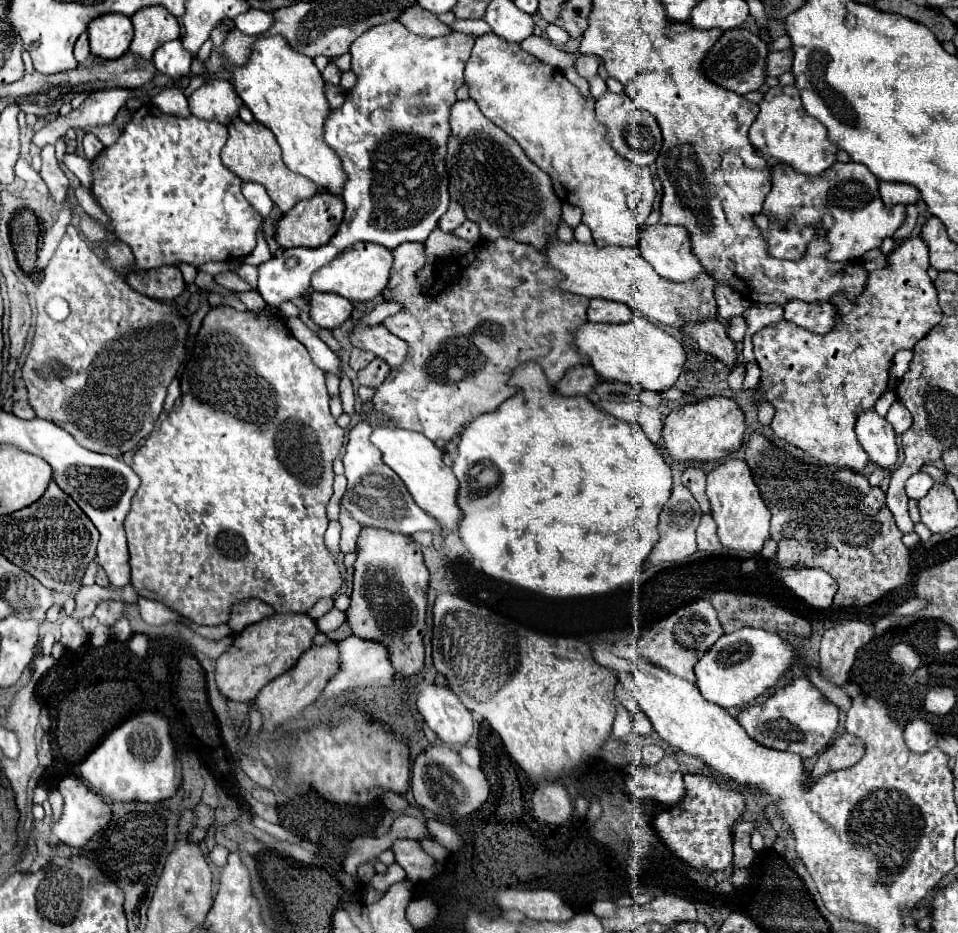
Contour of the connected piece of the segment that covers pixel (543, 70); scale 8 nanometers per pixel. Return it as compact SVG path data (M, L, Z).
M494 32L476 40L472 56L466 62L466 84L470 86L470 98L478 104L482 114L512 136L526 156L536 162L540 170L554 178L554 190L566 204L582 210L582 224L592 230L596 246L636 246L638 228L652 212L656 196L652 184L652 172L646 166L638 166L628 158L614 152L606 140L606 126L596 118L596 100L584 98L580 90L564 78L564 74L552 66L542 64L534 56L520 50L518 44L510 44Z

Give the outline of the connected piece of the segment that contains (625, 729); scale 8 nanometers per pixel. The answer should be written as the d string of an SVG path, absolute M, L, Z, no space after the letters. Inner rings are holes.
M616 702L616 710L618 710L618 716L616 716L616 722L614 722L614 730L612 730L612 736L616 740L622 740L626 738L630 732L632 732L632 722L630 722L630 714L628 710Z

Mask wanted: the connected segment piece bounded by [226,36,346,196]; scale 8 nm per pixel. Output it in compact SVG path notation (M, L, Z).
M266 36L254 42L250 62L244 68L234 70L228 66L226 70L234 74L232 84L254 118L274 132L282 148L284 164L292 172L310 178L316 186L342 196L346 172L340 156L324 142L324 122L332 110L324 94L324 80L312 58L294 52L280 36Z

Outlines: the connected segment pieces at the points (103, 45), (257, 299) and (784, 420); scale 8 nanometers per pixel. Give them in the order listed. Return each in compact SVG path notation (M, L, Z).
M102 14L88 24L86 32L92 54L104 60L116 60L124 56L134 36L132 22L124 14Z
M251 290L250 295L248 295L248 293L240 293L235 295L241 298L240 300L245 304L247 309L250 309L250 311L260 312L266 306L266 303L260 294L255 290Z
M912 236L904 244L900 244L888 256L890 266L870 272L868 284L862 296L858 296L856 306L848 304L844 296L834 298L832 304L840 310L840 316L834 330L828 334L814 334L784 320L764 326L752 336L754 356L762 370L760 388L776 408L770 426L778 438L802 448L806 454L814 456L822 464L838 464L840 468L848 470L864 470L864 466L868 464L868 454L860 446L854 432L856 412L862 412L864 408L874 408L876 400L886 392L894 354L904 348L912 350L914 344L922 336L926 336L930 328L934 328L934 324L938 324L942 318L936 288L926 274L928 258L928 246L922 236Z

